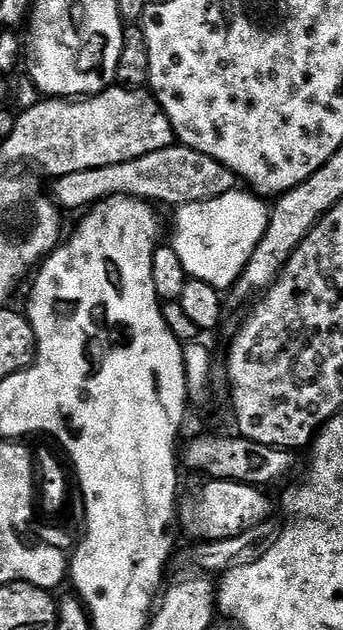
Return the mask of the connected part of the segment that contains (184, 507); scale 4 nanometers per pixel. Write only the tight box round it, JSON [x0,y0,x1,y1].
[178,481,272,542]

